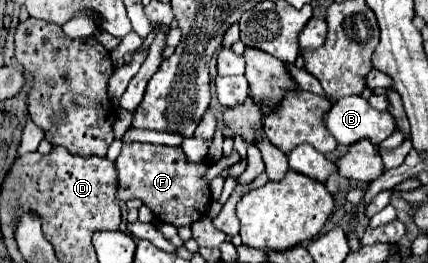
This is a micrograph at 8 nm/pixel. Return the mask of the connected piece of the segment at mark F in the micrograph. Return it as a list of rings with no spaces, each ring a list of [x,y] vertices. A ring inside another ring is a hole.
[[[129,142],[123,144],[119,158],[115,160],[119,172],[119,188],[117,200],[139,198],[145,206],[149,206],[159,222],[167,222],[173,226],[191,226],[207,214],[211,202],[211,190],[205,182],[205,210],[203,210],[203,176],[209,168],[209,162],[189,162],[181,146],[159,146],[159,144]]]

